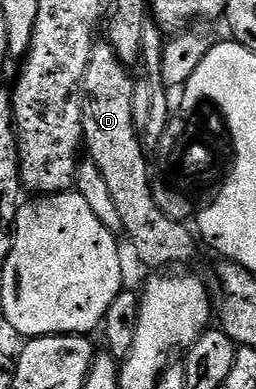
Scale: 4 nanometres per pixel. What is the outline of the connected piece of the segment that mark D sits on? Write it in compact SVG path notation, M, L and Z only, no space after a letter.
M96 41L89 56L89 66L85 68L83 89L81 91L81 105L83 107L83 141L90 161L97 164L105 185L113 195L113 204L117 204L117 216L121 216L122 233L131 237L135 250L143 258L148 258L155 266L171 268L174 262L187 262L195 254L194 233L186 230L184 223L177 218L171 218L158 204L156 191L153 189L153 170L147 167L148 151L144 147L140 127L133 120L133 92L136 79L130 78L128 67L117 60L110 42Z

